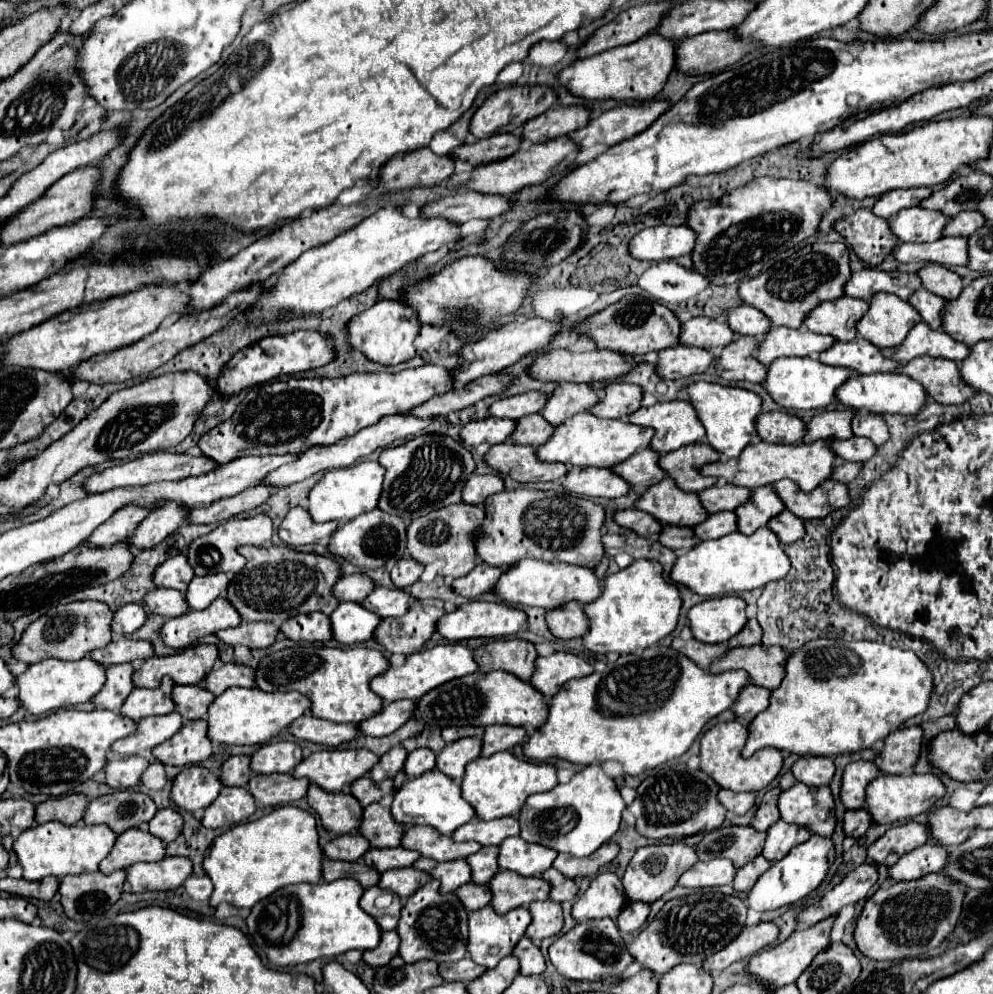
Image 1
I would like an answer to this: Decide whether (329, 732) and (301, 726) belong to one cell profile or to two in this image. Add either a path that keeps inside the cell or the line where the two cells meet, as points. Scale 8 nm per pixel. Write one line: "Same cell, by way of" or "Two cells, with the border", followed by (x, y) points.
Same cell, by way of (314, 736)

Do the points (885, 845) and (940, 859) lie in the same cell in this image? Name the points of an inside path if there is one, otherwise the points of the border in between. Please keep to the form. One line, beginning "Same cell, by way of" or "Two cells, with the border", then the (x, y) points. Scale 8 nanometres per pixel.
Two cells, with the border (890, 868), (904, 854), (910, 853), (913, 849), (919, 848), (928, 842)

